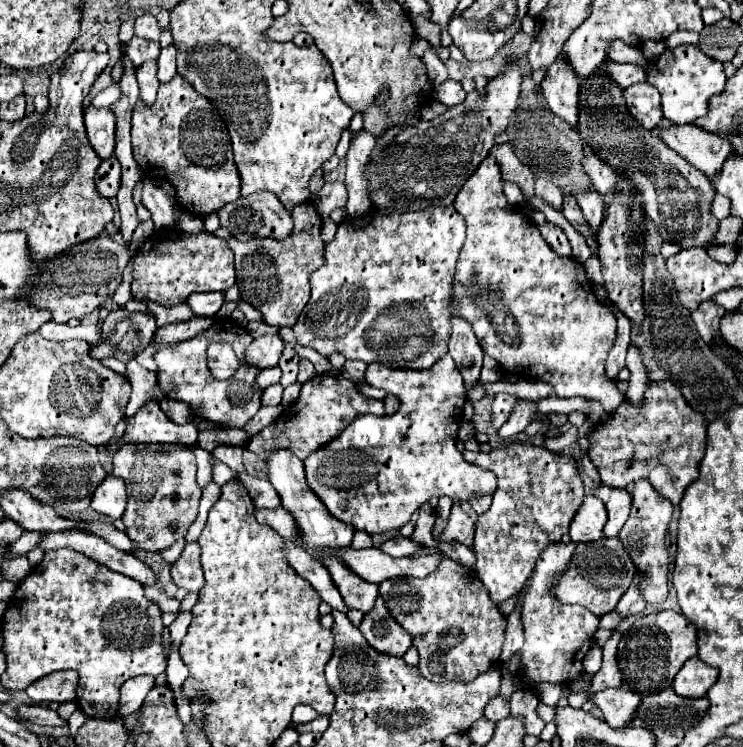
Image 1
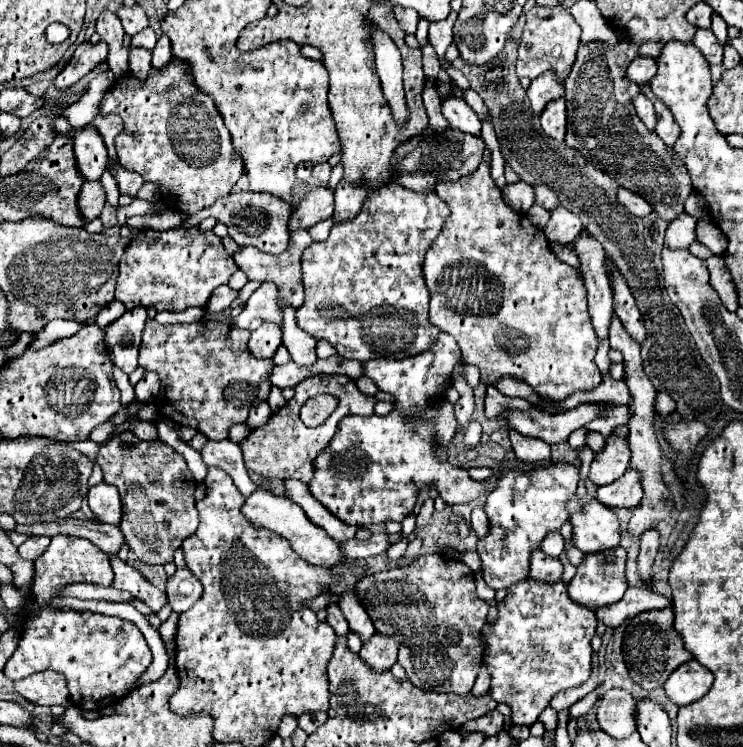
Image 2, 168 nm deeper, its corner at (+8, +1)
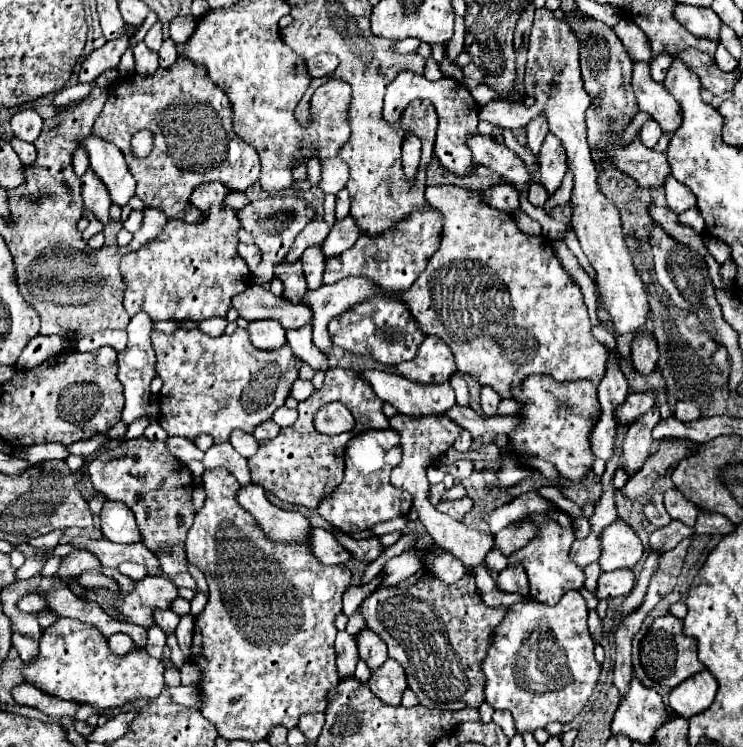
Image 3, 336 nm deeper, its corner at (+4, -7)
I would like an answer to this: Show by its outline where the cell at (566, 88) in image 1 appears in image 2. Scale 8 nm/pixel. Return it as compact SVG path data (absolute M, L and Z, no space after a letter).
M564 98L552 100L546 104L542 116L542 130L546 136L554 138L556 142L562 142L566 136L566 106L564 106Z

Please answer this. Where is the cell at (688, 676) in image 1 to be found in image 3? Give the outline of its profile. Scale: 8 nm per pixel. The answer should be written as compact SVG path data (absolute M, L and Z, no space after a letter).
M702 670L686 678L680 686L676 686L670 692L670 708L674 710L674 714L684 718L696 716L714 702L716 690L718 690L716 678L708 670Z

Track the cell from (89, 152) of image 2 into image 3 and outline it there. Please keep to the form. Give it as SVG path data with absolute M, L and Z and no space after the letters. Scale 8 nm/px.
M88 168L82 178L82 198L84 198L84 206L98 218L102 220L104 224L110 220L108 216L108 208L112 204L110 196L108 196L108 190L104 188L104 182L98 180L98 176L92 172L92 168Z

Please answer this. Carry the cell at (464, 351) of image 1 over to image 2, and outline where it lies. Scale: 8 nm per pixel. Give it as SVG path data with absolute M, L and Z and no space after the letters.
M454 376L452 386L458 390L460 400L454 404L456 408L456 420L460 426L466 426L472 420L472 412L474 412L474 396L472 396L472 388L466 384L464 376Z

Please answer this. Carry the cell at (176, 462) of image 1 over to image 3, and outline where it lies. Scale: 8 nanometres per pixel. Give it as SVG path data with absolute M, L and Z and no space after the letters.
M140 436L98 456L90 464L88 472L96 490L100 490L108 500L124 502L134 512L142 542L158 558L160 570L170 576L176 586L194 590L196 582L188 572L184 556L184 540L196 518L192 506L194 480L188 466L174 458L164 442Z

